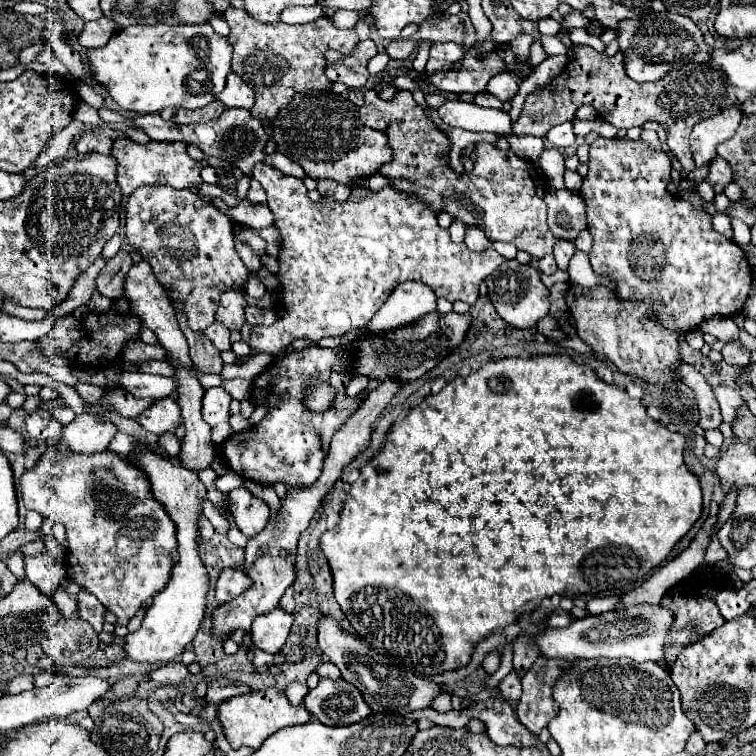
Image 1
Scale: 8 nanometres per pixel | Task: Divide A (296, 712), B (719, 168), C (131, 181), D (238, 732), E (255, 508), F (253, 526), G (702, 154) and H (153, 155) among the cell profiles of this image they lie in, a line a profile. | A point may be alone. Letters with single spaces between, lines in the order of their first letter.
A D
B
C H
E F
G

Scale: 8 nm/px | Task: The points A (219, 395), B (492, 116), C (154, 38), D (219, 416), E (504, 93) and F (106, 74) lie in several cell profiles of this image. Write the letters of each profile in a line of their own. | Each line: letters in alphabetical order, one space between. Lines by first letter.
A D
B
C F
E

